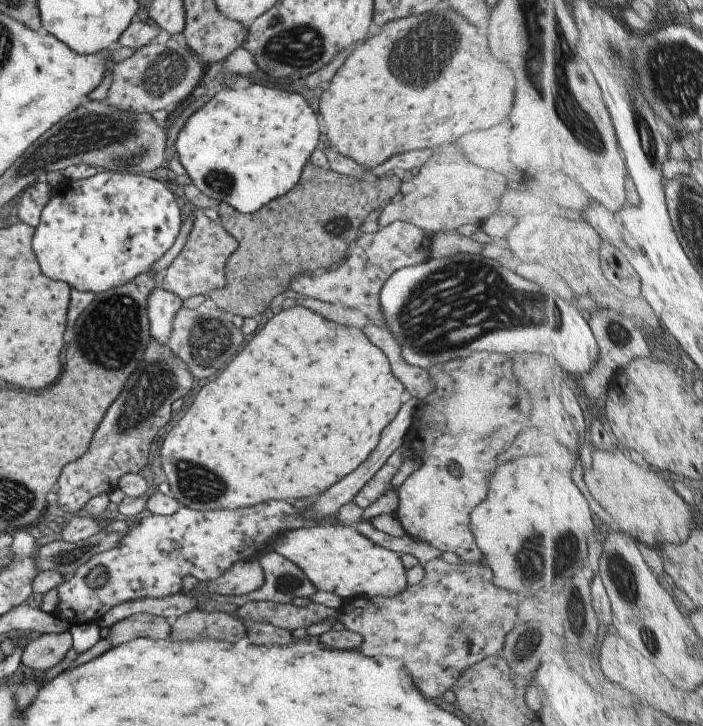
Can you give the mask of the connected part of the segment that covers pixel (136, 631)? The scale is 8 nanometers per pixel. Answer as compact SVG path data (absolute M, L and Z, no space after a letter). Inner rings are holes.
M137 614L113 624L108 632L112 647L136 638L168 638L172 632L172 621L162 616Z

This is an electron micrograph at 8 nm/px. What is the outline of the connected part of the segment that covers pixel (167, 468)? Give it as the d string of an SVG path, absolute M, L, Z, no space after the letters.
M302 305L282 309L280 314L275 314L268 319L264 328L241 350L242 352L240 351L228 364L228 368L218 374L216 380L210 380L208 384L202 386L188 412L166 434L160 448L162 470L170 486L170 494L181 506L187 506L192 510L242 510L242 508L252 508L252 504L258 506L260 502L266 500L312 499L321 495L334 483L352 474L368 458L376 448L381 432L396 418L406 396L404 386L392 372L388 357L368 335L364 334L362 329L326 320Z

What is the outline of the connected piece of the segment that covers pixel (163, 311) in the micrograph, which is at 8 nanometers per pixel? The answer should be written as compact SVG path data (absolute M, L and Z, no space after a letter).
M154 288L146 300L146 314L150 321L151 338L167 344L172 334L174 316L182 308L182 299L164 288Z

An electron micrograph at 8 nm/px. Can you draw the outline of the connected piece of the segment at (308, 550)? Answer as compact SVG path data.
M334 524L334 526L314 526L314 528L298 528L292 532L286 531L281 534L275 542L274 549L284 558L291 560L306 576L312 581L317 590L332 592L341 597L343 601L354 597L372 598L379 596L382 598L394 598L400 592L404 592L410 587L407 582L406 573L408 569L404 566L398 552L382 548L374 544L365 536L362 536L355 526Z

